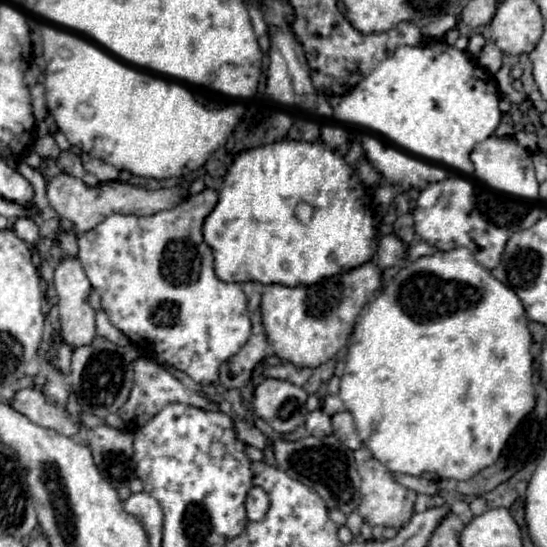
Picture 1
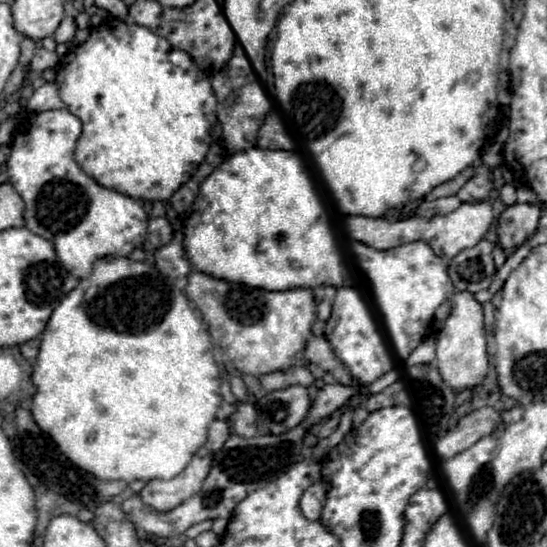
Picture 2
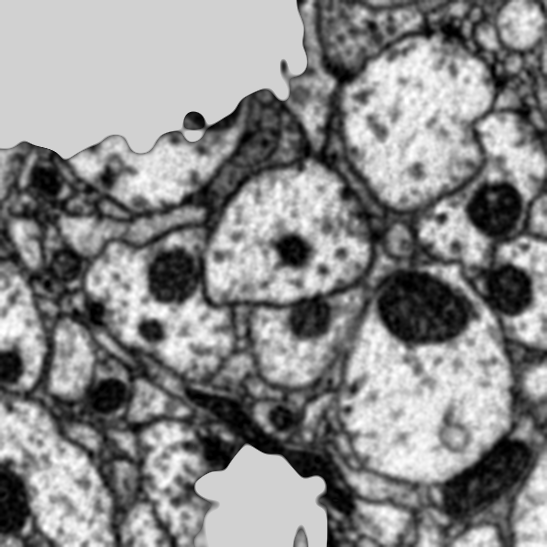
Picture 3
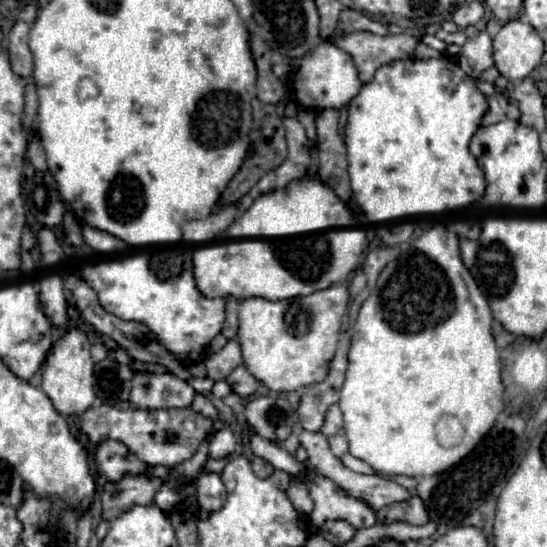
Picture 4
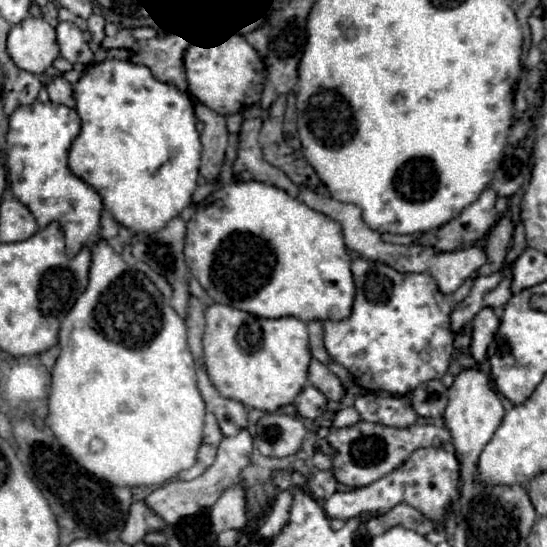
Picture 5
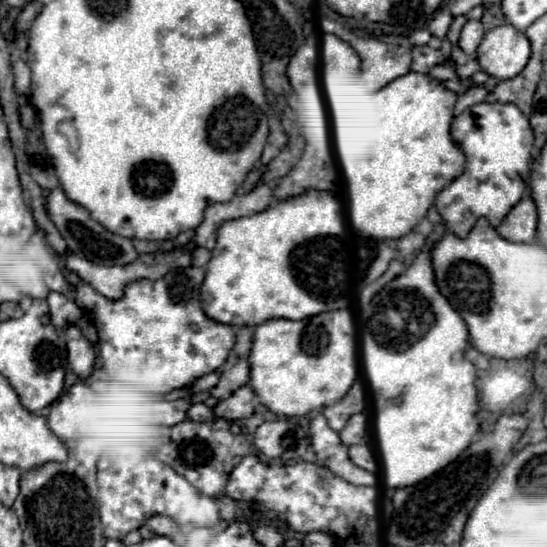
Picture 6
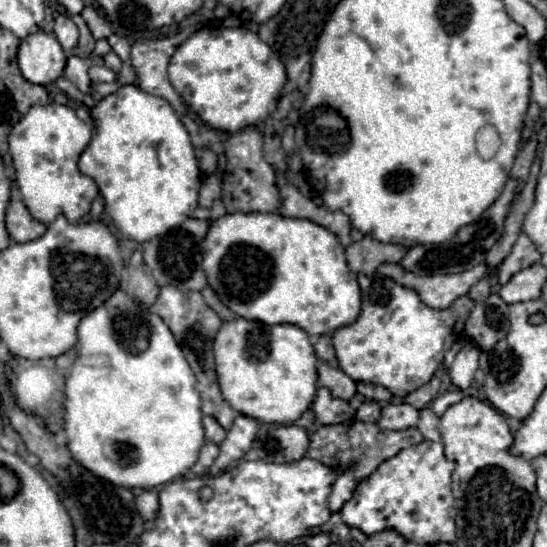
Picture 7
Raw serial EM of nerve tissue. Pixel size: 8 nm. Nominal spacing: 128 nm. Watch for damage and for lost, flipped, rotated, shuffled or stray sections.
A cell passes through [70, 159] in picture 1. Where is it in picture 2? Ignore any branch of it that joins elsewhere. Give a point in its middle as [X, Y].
[478, 189]

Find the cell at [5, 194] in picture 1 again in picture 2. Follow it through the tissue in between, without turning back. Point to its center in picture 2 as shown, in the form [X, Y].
[518, 222]

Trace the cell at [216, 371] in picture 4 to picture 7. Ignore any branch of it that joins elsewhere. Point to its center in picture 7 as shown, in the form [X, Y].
[343, 387]

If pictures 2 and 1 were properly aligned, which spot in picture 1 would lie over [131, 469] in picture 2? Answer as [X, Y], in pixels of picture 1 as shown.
[427, 466]

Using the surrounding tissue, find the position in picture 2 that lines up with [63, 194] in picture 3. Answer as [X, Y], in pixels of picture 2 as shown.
[471, 200]

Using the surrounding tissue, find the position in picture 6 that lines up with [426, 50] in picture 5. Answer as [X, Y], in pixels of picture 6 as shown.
[133, 49]

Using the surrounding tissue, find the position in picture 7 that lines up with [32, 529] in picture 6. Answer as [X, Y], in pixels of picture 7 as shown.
[521, 530]

